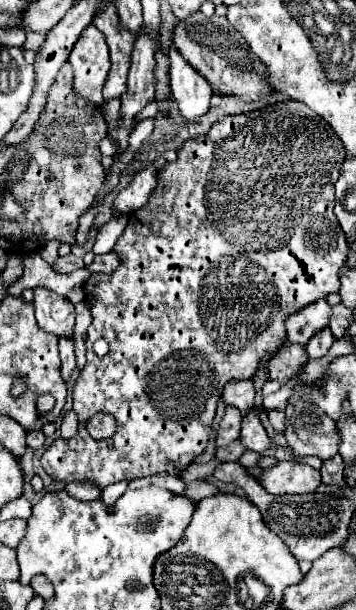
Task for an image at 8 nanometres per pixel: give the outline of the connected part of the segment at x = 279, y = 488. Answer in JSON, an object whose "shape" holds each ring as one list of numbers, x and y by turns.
{"shape":[[279,462,273,468,267,468,259,482,271,494,307,494,315,492,321,486,321,474,309,464]]}

